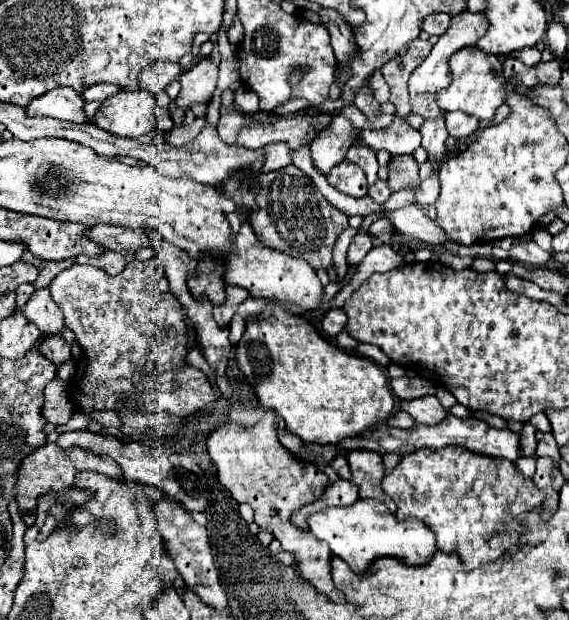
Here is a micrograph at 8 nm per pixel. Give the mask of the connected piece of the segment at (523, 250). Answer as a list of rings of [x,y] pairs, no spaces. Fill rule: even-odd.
[[[525,242],[525,244],[521,244],[521,246],[517,246],[517,248],[513,248],[511,252],[511,258],[515,260],[515,262],[521,262],[521,264],[525,264],[525,266],[531,266],[531,268],[539,268],[539,266],[545,266],[547,262],[549,262],[549,258],[551,258],[551,254],[549,252],[545,252],[545,250],[541,250],[535,242]]]

